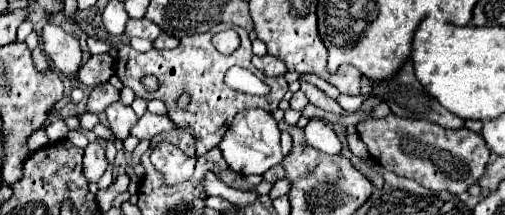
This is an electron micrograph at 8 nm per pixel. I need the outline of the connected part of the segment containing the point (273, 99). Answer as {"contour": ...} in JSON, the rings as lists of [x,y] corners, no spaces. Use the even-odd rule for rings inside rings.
{"contour":[[[218,23],[214,29],[210,29],[206,33],[194,33],[194,35],[188,35],[188,37],[180,39],[180,45],[172,51],[152,49],[148,53],[140,53],[140,51],[132,49],[130,45],[124,45],[118,53],[116,75],[120,77],[124,87],[130,87],[136,93],[136,97],[142,97],[146,101],[150,101],[150,99],[164,101],[166,107],[168,107],[170,121],[174,125],[178,125],[180,129],[188,131],[190,135],[194,135],[196,153],[204,155],[220,143],[222,135],[226,133],[226,129],[230,127],[230,123],[232,123],[232,119],[238,111],[244,111],[244,109],[250,109],[250,107],[260,107],[260,109],[272,113],[278,107],[278,103],[282,101],[284,93],[288,91],[288,83],[284,81],[284,77],[266,77],[264,73],[260,75],[260,79],[266,81],[272,87],[272,93],[266,95],[266,97],[246,95],[246,93],[240,93],[240,91],[234,91],[234,89],[226,87],[224,85],[224,75],[232,65],[240,65],[244,69],[250,69],[254,75],[260,73],[250,63],[250,57],[252,57],[252,47],[250,47],[250,39],[248,39],[246,29],[242,29],[238,25],[230,25],[230,23]],[[224,29],[234,29],[240,35],[240,47],[232,55],[222,55],[212,45],[212,35],[216,35],[218,31],[224,31]],[[148,75],[154,75],[158,79],[158,89],[156,91],[148,91],[144,87],[142,79],[148,77]],[[184,91],[192,95],[192,101],[190,101],[186,111],[180,111],[176,107],[176,99]]]}

